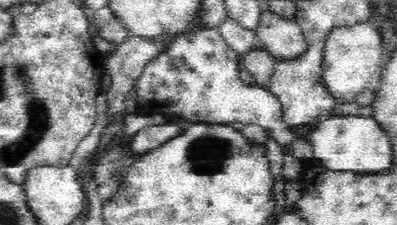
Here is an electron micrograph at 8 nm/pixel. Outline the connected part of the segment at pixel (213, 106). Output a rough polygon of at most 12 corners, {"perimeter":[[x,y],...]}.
{"perimeter":[[218,28],[179,36],[137,78],[140,114],[265,127],[314,158],[279,97],[239,77]]}

